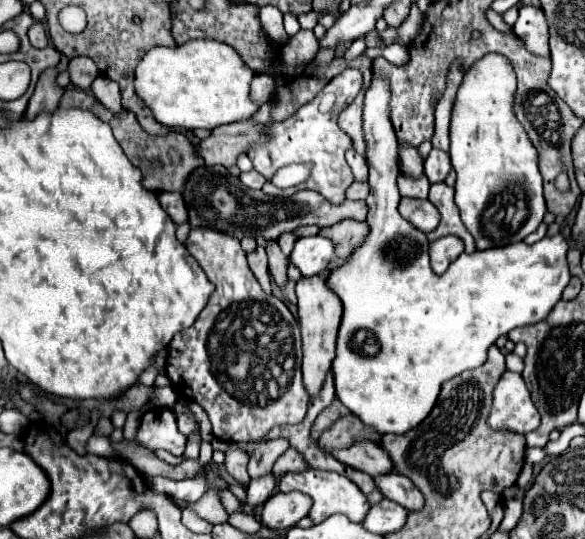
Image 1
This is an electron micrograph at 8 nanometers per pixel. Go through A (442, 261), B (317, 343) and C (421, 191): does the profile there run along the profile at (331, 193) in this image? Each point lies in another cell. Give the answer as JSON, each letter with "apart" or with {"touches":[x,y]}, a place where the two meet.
{"A":"apart","B":"apart","C":"apart"}

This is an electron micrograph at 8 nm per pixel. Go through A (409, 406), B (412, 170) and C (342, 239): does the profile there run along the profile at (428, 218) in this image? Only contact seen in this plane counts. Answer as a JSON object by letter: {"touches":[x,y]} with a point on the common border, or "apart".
{"A":{"touches":[408,220]},"B":"apart","C":"apart"}

